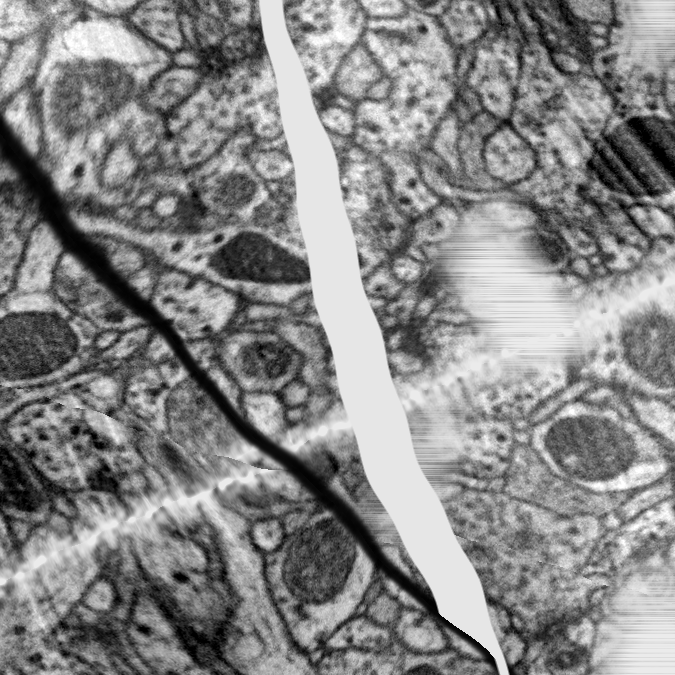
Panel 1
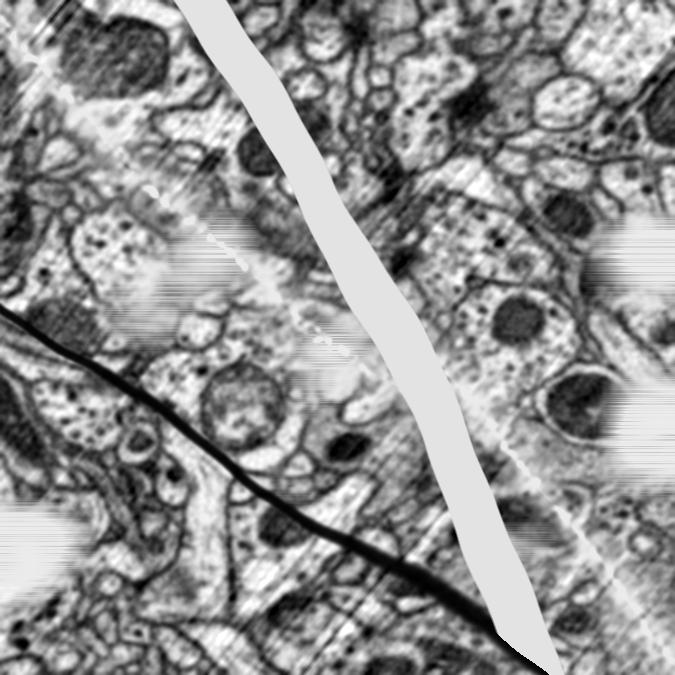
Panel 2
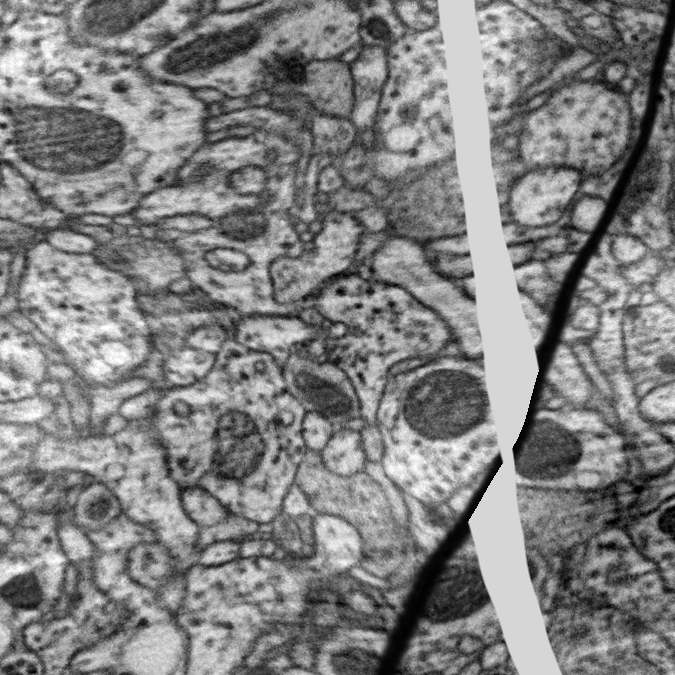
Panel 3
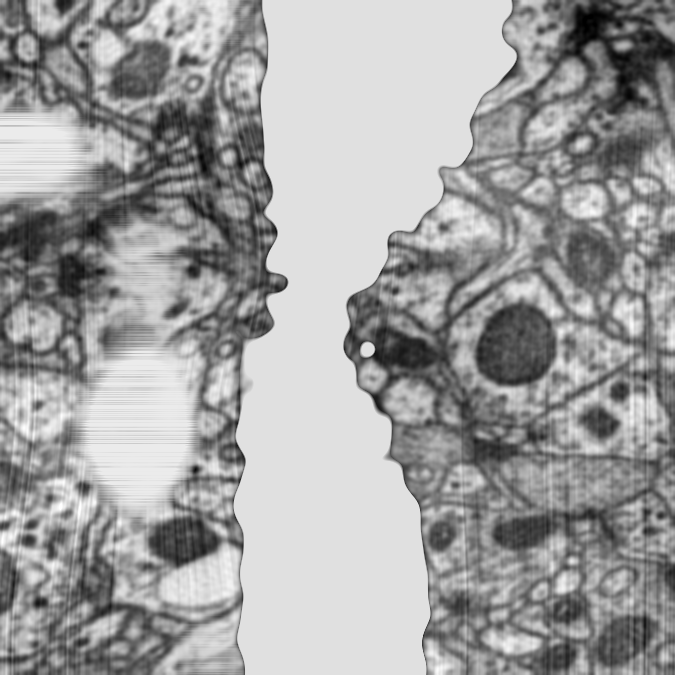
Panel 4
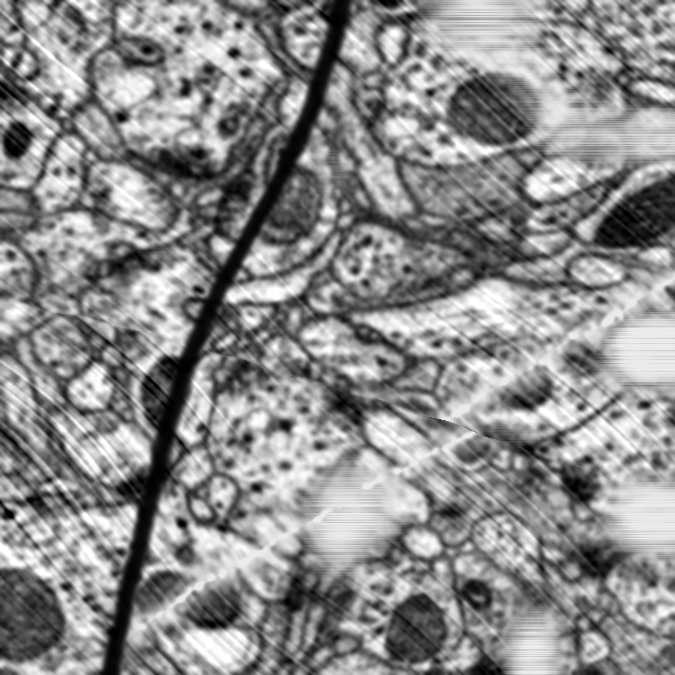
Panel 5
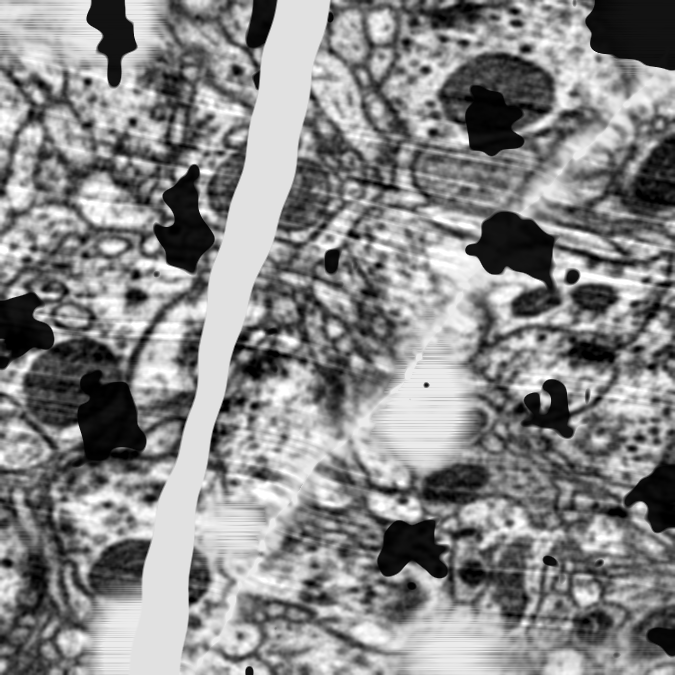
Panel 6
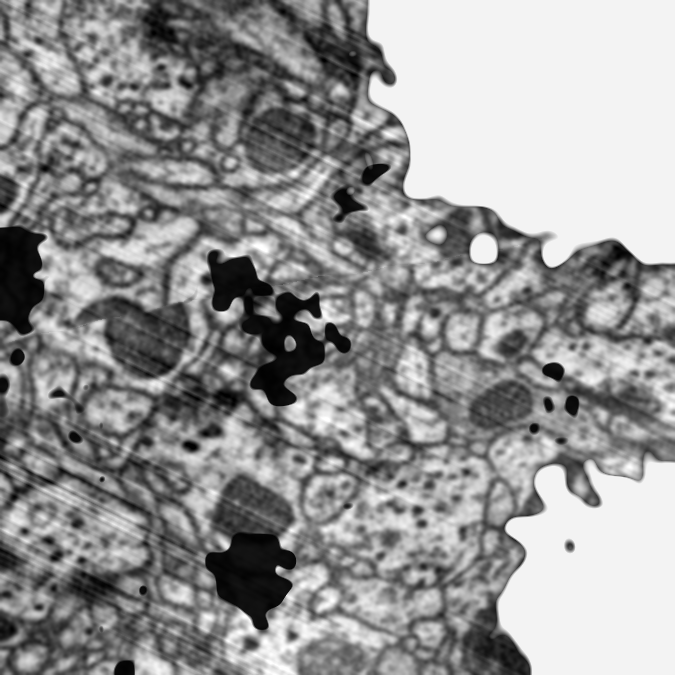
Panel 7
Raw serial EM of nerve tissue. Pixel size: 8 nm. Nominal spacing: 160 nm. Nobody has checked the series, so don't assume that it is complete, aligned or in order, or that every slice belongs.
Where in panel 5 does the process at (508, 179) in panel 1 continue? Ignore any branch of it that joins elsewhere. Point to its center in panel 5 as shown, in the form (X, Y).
(557, 178)

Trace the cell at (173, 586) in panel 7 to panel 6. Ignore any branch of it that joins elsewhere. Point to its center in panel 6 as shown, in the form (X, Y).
(73, 642)

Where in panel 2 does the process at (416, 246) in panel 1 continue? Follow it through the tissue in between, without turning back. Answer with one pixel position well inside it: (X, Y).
(464, 173)

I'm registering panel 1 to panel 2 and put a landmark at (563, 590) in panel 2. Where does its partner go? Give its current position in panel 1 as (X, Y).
(560, 627)

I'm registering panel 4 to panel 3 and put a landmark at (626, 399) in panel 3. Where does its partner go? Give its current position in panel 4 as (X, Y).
(672, 371)

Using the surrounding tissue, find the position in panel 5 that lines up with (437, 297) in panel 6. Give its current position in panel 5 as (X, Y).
(412, 312)

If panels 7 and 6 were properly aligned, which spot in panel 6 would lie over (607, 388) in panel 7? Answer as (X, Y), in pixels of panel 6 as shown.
(561, 465)

